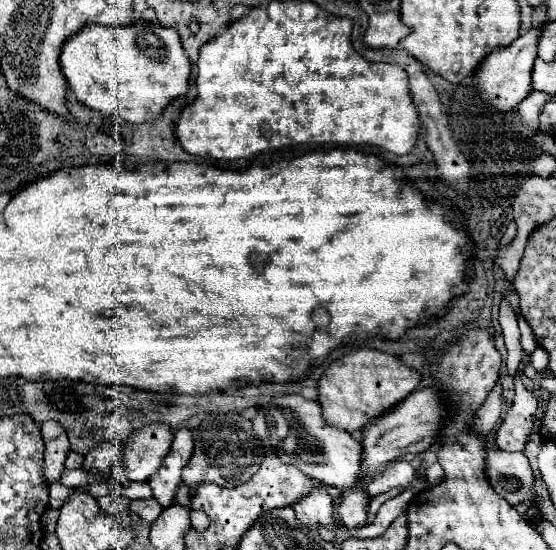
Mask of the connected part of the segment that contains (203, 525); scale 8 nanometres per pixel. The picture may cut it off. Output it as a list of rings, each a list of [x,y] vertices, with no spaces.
[[[190,509],[190,520],[191,526],[200,531],[205,530],[210,524],[210,519],[204,514],[204,512],[193,509]]]

